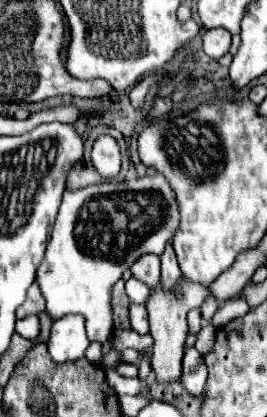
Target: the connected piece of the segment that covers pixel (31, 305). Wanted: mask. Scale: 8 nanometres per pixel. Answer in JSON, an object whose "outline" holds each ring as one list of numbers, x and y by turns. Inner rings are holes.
{"outline":[[34,283,34,285,28,289,26,301,17,309,16,317,17,319,21,319,28,315,36,315,39,314,40,311,44,311,45,308,46,301,44,301,44,297,42,297,42,293,40,293,40,287,38,287,38,283]]}

